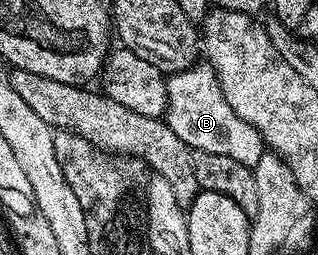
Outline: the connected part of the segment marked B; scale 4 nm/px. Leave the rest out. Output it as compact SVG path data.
M195 64L189 70L180 70L177 74L168 75L169 106L163 120L187 144L192 151L214 153L218 156L229 156L243 165L253 167L267 152L263 136L243 116L239 116L227 104L223 88L217 79L217 71L208 64Z

